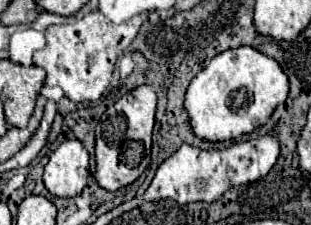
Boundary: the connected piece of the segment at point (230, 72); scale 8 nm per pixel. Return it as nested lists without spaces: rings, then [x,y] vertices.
[[[238,46],[214,56],[210,64],[194,76],[186,92],[184,108],[188,110],[192,130],[198,138],[224,142],[260,128],[286,96],[288,76],[280,64],[252,46]]]

